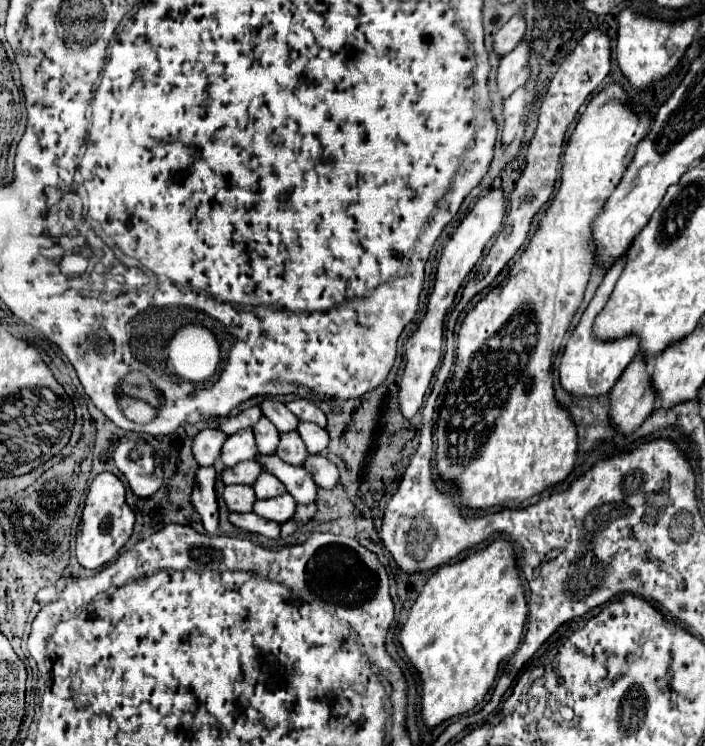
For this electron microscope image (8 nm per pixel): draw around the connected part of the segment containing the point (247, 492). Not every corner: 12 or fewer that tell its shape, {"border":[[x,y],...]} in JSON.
{"border":[[224,486],[222,498],[230,512],[252,512],[252,486]]}

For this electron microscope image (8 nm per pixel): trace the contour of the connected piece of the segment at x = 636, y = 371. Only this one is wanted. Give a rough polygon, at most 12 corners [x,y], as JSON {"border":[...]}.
{"border":[[636,356],[610,390],[610,420],[630,436],[656,408]]}

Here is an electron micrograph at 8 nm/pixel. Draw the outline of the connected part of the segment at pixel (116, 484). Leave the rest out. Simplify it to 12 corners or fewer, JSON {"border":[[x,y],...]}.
{"border":[[98,474],[86,494],[76,560],[96,570],[128,542],[124,484]]}

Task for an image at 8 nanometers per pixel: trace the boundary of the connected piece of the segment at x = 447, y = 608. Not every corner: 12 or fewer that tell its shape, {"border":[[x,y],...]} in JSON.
{"border":[[502,538],[428,578],[398,636],[428,728],[484,700],[526,614]]}

